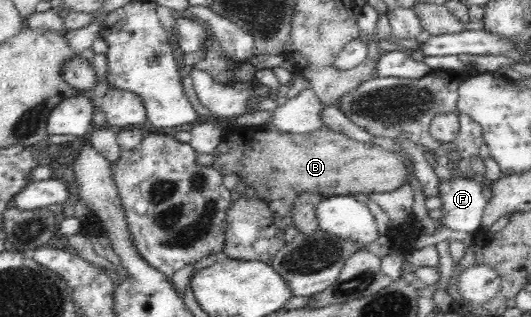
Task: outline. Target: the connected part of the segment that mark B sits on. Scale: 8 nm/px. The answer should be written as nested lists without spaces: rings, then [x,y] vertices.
[[[269,125],[244,128],[233,126],[227,135],[222,135],[221,143],[213,151],[213,165],[221,174],[237,174],[248,187],[253,187],[255,195],[263,199],[272,211],[275,225],[285,231],[292,223],[292,205],[298,194],[306,191],[323,193],[326,196],[356,193],[389,193],[401,187],[407,181],[405,165],[401,163],[401,155],[385,151],[374,143],[359,142],[339,134],[327,127],[312,133],[291,134],[277,131]]]

